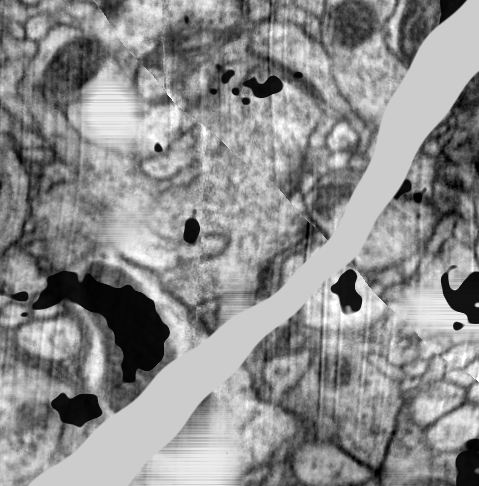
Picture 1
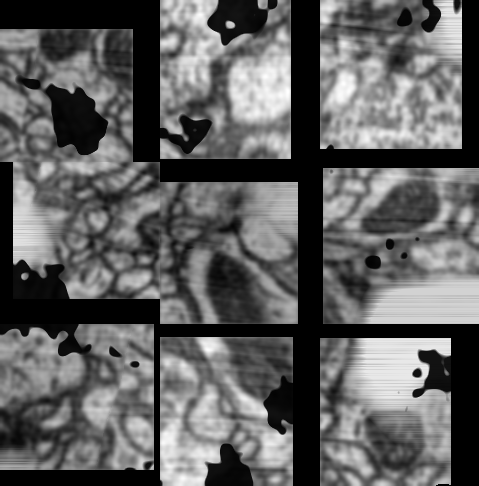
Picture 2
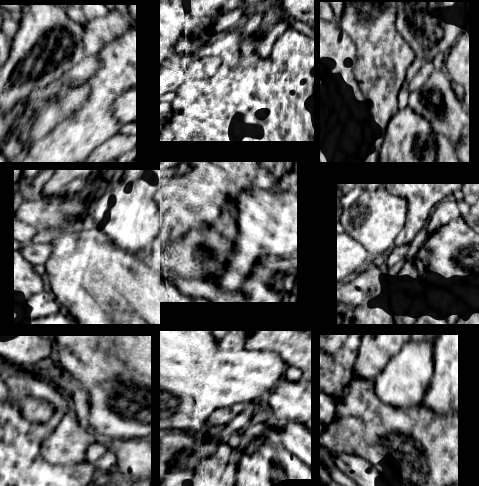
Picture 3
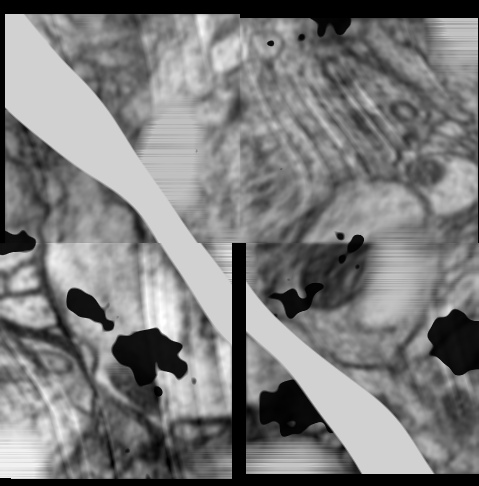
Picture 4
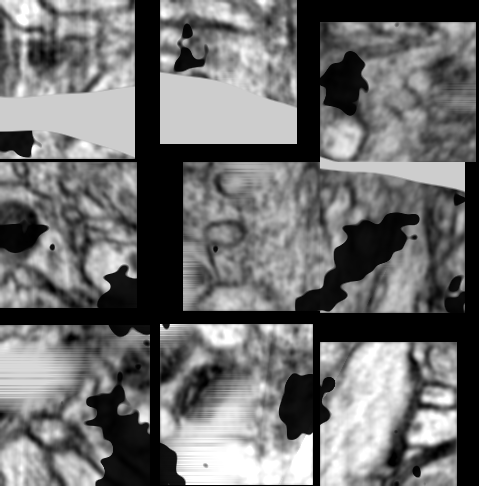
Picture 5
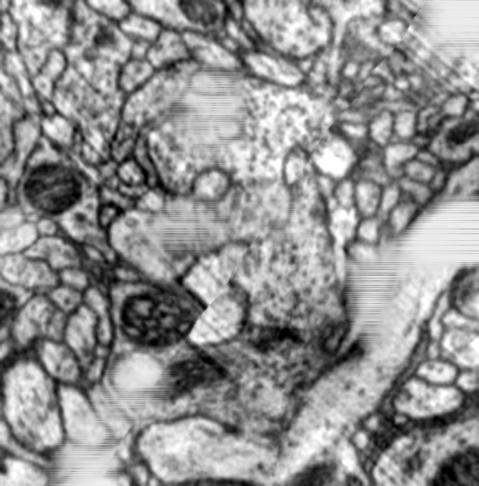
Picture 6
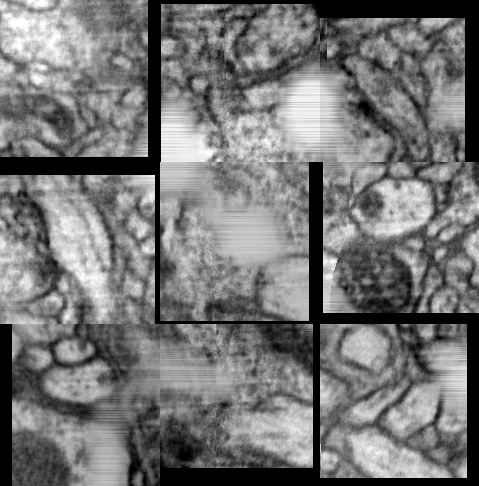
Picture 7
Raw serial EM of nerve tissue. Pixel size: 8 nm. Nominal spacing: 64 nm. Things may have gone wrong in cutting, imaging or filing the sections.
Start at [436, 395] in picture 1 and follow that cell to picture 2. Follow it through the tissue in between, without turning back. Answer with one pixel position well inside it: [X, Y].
[91, 281]

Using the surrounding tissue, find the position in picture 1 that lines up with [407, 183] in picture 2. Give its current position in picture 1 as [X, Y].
[72, 42]

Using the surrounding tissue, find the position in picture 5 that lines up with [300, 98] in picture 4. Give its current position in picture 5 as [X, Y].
[282, 209]

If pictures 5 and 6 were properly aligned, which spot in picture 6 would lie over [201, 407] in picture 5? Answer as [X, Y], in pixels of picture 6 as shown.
[168, 392]

